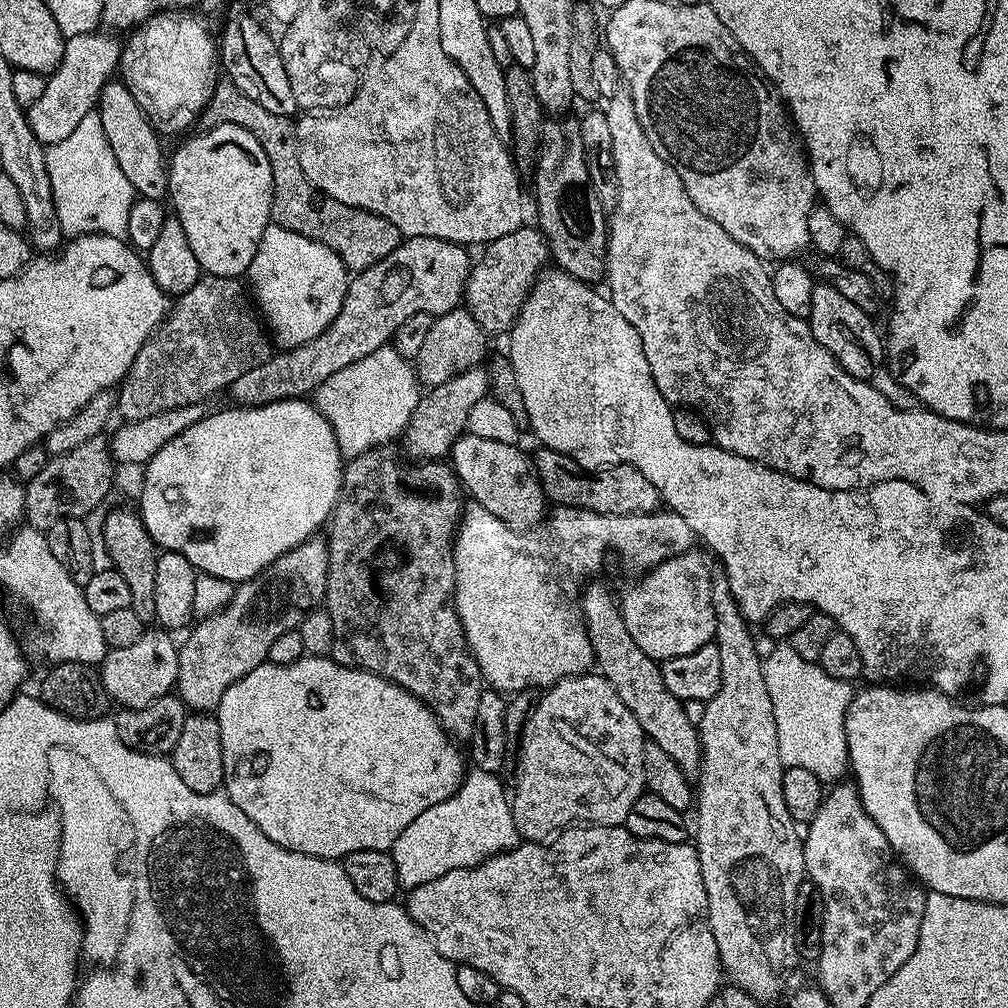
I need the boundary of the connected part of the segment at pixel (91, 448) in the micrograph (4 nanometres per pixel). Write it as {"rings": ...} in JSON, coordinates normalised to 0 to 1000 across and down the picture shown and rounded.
{"rings":[[[103,431],[89,435],[89,438],[81,438],[81,442],[73,442],[73,446],[65,450],[51,453],[48,460],[42,462],[42,466],[34,470],[34,474],[26,480],[26,512],[27,515],[32,515],[29,516],[31,523],[47,526],[56,516],[83,514],[94,509],[111,484],[111,471],[115,465],[108,434]]]}

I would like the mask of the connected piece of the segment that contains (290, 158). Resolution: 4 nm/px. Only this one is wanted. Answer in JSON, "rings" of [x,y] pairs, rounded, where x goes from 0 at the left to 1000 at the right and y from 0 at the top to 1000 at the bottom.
{"rings":[[[225,77],[219,79],[211,86],[206,103],[196,118],[197,122],[202,122],[202,125],[235,123],[256,137],[270,166],[270,218],[273,222],[284,228],[292,228],[292,232],[300,232],[312,240],[319,240],[319,244],[327,244],[327,248],[339,256],[342,266],[350,271],[371,264],[397,242],[397,229],[383,220],[383,216],[358,206],[343,204],[316,190],[307,181],[296,157],[294,119],[291,116],[268,113],[264,105],[252,101],[252,97],[243,93],[235,83]]]}

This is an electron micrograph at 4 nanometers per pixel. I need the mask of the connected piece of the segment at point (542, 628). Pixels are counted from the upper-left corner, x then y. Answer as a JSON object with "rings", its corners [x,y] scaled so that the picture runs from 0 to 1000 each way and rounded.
{"rings":[[[471,498],[465,499],[459,505],[456,518],[448,538],[450,546],[450,558],[452,559],[452,608],[456,614],[456,620],[460,622],[460,632],[464,638],[464,643],[468,647],[468,652],[474,657],[476,670],[491,686],[497,688],[511,688],[521,685],[543,685],[556,675],[561,675],[566,671],[580,670],[588,662],[589,652],[587,650],[587,638],[583,635],[583,626],[579,620],[579,610],[575,607],[573,592],[577,586],[577,580],[599,560],[599,551],[602,548],[612,548],[619,555],[619,560],[623,563],[635,563],[642,565],[651,563],[657,558],[661,558],[670,552],[676,552],[679,548],[688,547],[691,539],[688,526],[685,526],[685,521],[678,514],[673,514],[673,510],[666,506],[652,506],[649,508],[634,508],[633,510],[589,510],[589,506],[577,506],[576,504],[561,504],[552,502],[547,505],[543,513],[544,533],[541,536],[527,536],[527,531],[510,530],[510,525],[499,520],[494,513],[486,510],[478,501]]]}

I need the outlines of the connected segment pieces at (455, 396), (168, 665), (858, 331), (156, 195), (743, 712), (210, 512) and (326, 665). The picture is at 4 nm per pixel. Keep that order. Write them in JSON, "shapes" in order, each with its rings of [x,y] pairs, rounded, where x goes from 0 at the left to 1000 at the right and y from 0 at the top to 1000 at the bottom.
{"shapes":[[[[473,363],[446,375],[446,379],[438,379],[435,383],[424,386],[418,392],[415,403],[407,415],[407,419],[401,424],[399,438],[400,447],[410,457],[437,456],[443,453],[448,447],[450,438],[455,433],[461,432],[466,407],[474,403],[474,399],[485,392],[485,366]]],[[[144,625],[141,633],[133,637],[133,641],[108,643],[102,657],[97,661],[99,676],[107,686],[108,695],[115,697],[116,694],[119,702],[149,700],[149,696],[168,689],[174,684],[179,644],[176,636],[171,636],[170,626],[154,626]]],[[[811,280],[808,284],[808,304],[804,304],[802,313],[802,322],[806,324],[806,330],[812,340],[814,341],[825,353],[840,367],[844,373],[849,373],[853,377],[861,377],[867,369],[875,364],[879,357],[879,337],[869,326],[869,321],[862,311],[851,308],[847,300],[842,300],[835,293],[835,288],[829,288],[827,284]]],[[[108,81],[99,94],[97,114],[101,129],[105,129],[109,149],[113,149],[113,157],[117,157],[117,165],[121,165],[121,173],[125,173],[136,195],[162,199],[167,192],[167,163],[165,151],[163,155],[162,149],[159,148],[160,136],[147,119],[146,112],[134,99],[128,84],[123,81],[115,82]]],[[[717,566],[706,567],[706,596],[708,597],[708,625],[710,626],[708,637],[712,641],[712,653],[714,654],[714,684],[708,692],[704,692],[698,699],[696,716],[692,720],[694,727],[694,765],[692,775],[692,789],[688,794],[688,807],[690,806],[690,817],[688,813],[688,836],[692,855],[696,855],[696,875],[700,879],[700,891],[702,892],[702,914],[704,923],[708,923],[708,935],[712,935],[712,946],[714,947],[714,959],[720,965],[729,979],[744,985],[749,992],[765,994],[778,980],[778,967],[792,956],[790,939],[788,938],[788,891],[792,891],[792,879],[800,871],[798,863],[798,834],[792,824],[792,818],[786,813],[784,804],[780,804],[780,792],[776,792],[776,772],[779,760],[772,744],[772,728],[768,716],[768,696],[764,696],[764,685],[760,685],[760,673],[758,672],[758,656],[756,647],[750,644],[750,635],[746,632],[747,620],[732,605],[728,589],[724,585],[724,577],[718,571]]],[[[289,396],[273,398],[270,401],[254,404],[229,403],[219,409],[207,408],[201,415],[192,419],[185,427],[181,427],[171,438],[163,442],[145,459],[143,468],[143,485],[139,488],[139,517],[145,522],[149,534],[154,538],[156,545],[164,548],[176,548],[186,554],[195,568],[211,570],[218,575],[226,575],[237,581],[244,575],[251,575],[258,568],[263,567],[280,550],[292,546],[297,540],[311,535],[317,523],[326,519],[328,510],[333,504],[333,496],[341,482],[342,453],[337,450],[335,435],[331,435],[331,427],[327,419],[313,405],[313,400],[305,396]]],[[[303,649],[291,659],[260,658],[248,669],[244,669],[224,688],[220,688],[212,709],[220,728],[220,752],[222,753],[222,776],[226,791],[276,839],[284,843],[299,845],[320,853],[340,854],[342,849],[355,843],[375,843],[385,845],[391,839],[395,827],[419,808],[419,804],[427,804],[427,800],[435,800],[435,796],[442,796],[460,775],[462,750],[452,743],[453,735],[441,726],[437,714],[411,688],[407,688],[399,681],[387,677],[382,671],[364,667],[362,663],[344,663],[342,659],[325,651],[308,651]]]]}

